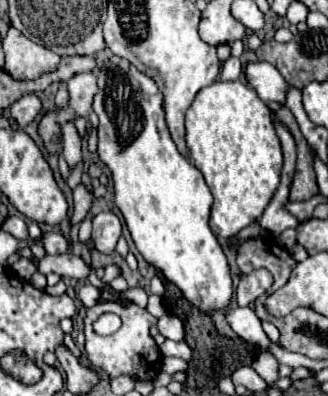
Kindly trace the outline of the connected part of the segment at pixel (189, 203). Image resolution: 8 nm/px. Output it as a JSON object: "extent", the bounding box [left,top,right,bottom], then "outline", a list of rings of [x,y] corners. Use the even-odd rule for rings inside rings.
{"extent":[94,55,234,315],"outline":[[[110,55],[98,75],[94,113],[100,119],[98,157],[112,171],[114,203],[120,209],[130,237],[144,261],[156,267],[170,283],[174,283],[182,291],[186,301],[198,307],[202,313],[212,315],[218,309],[228,309],[234,297],[234,289],[224,249],[220,247],[216,235],[208,225],[212,193],[206,187],[202,173],[186,157],[178,153],[164,123],[162,95],[156,83],[144,73],[140,73],[126,59]]]}

